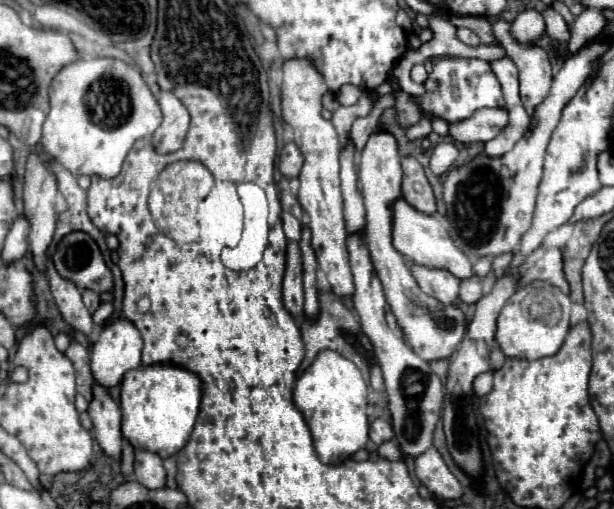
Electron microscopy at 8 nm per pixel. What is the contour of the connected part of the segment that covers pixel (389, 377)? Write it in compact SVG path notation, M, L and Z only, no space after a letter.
M364 232L348 234L346 248L350 254L350 266L352 266L352 274L354 274L354 286L356 286L356 292L352 296L354 308L360 316L362 332L370 338L374 356L378 358L378 366L382 368L382 374L384 374L396 442L400 444L404 454L420 456L432 446L434 428L440 418L440 410L442 410L442 402L444 402L444 386L442 386L440 378L430 370L428 362L422 360L402 338L398 338L388 328L386 318L384 318L386 298L384 298L380 278L376 276L370 252L368 252Z

